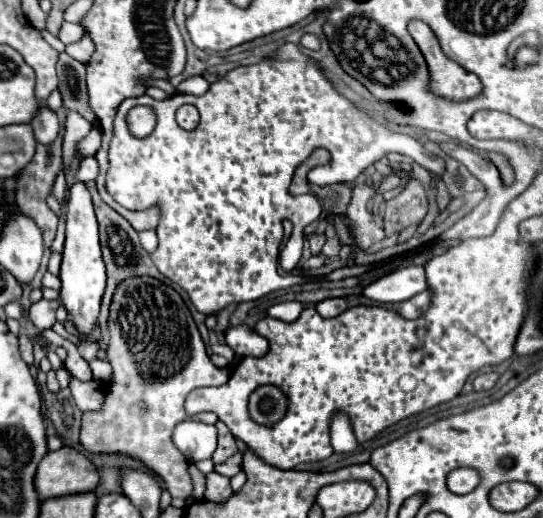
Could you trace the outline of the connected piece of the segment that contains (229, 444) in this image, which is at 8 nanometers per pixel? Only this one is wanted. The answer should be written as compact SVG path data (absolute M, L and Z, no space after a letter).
M217 421L217 429L219 429L219 445L213 453L213 463L219 465L223 461L227 461L231 455L237 453L237 441L231 435L231 431L227 429L227 425L223 425L221 421Z

